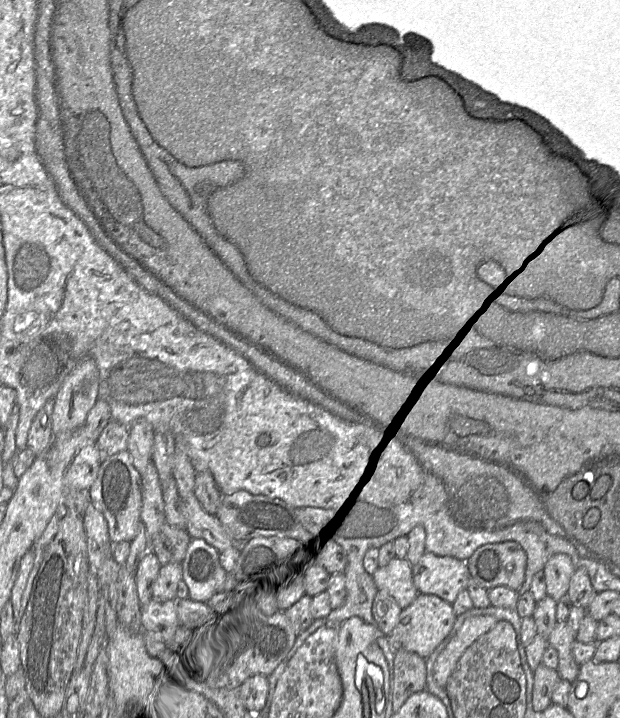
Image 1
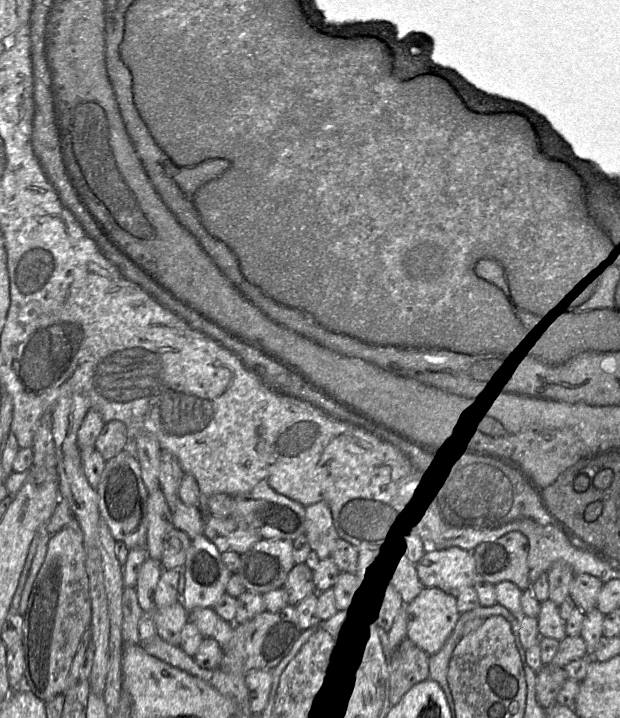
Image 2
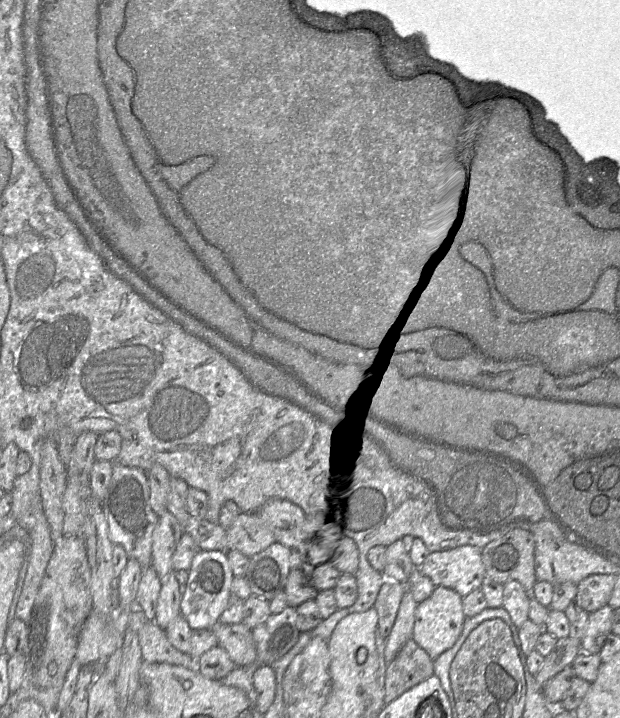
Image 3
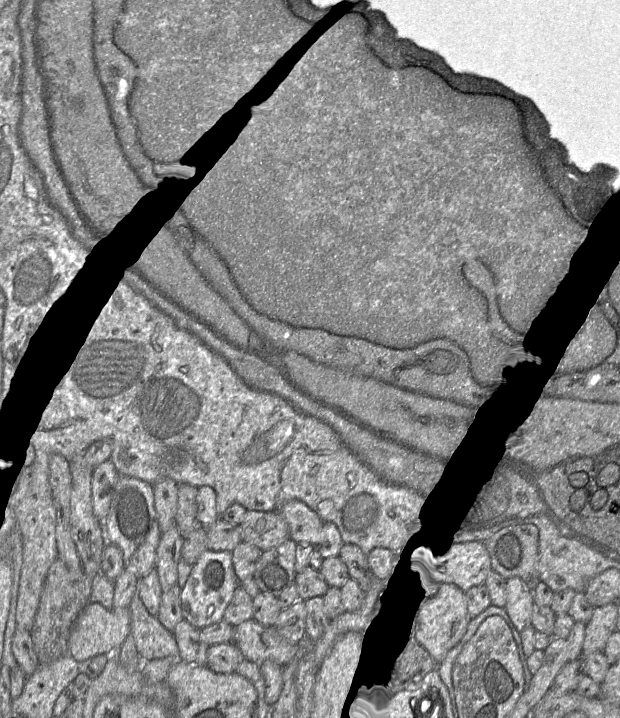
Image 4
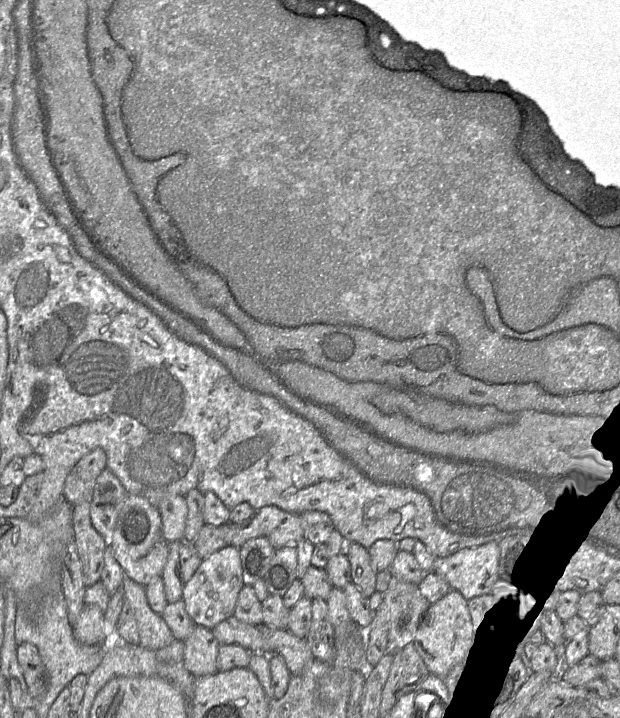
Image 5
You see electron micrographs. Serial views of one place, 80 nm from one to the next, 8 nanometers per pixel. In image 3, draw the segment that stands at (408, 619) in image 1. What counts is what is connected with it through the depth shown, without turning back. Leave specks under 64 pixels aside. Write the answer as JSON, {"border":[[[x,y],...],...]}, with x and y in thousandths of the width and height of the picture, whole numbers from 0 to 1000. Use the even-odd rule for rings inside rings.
{"border":[[[703,816],[692,833],[673,841],[665,891],[685,905],[697,919],[731,901],[744,886],[752,864],[745,834],[732,822]]]}

